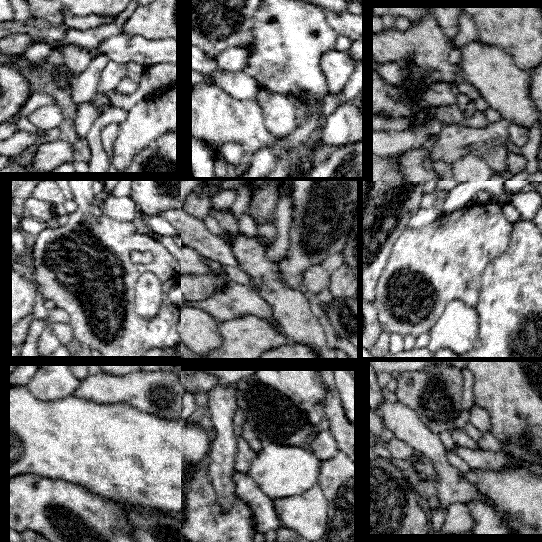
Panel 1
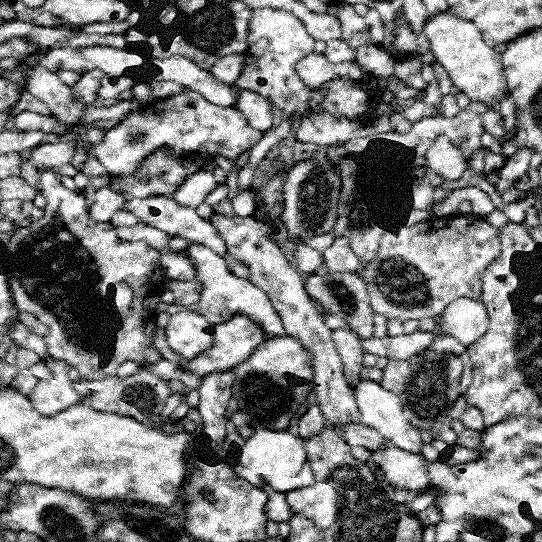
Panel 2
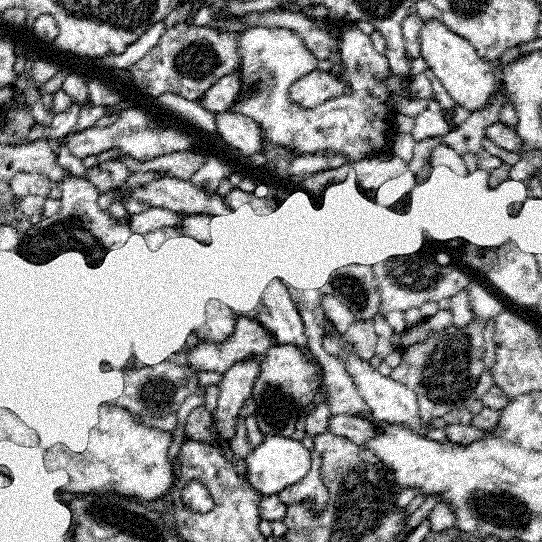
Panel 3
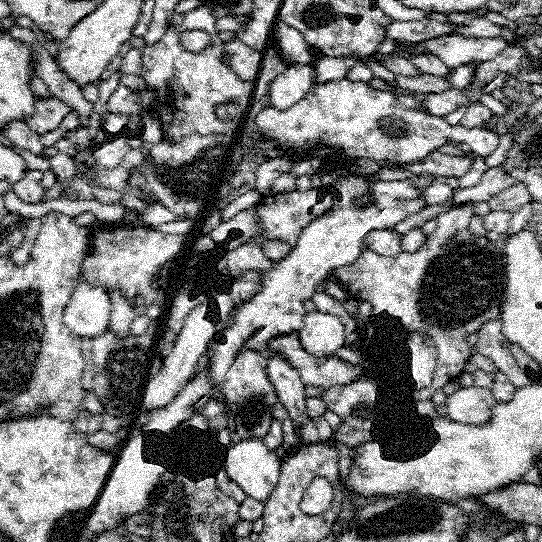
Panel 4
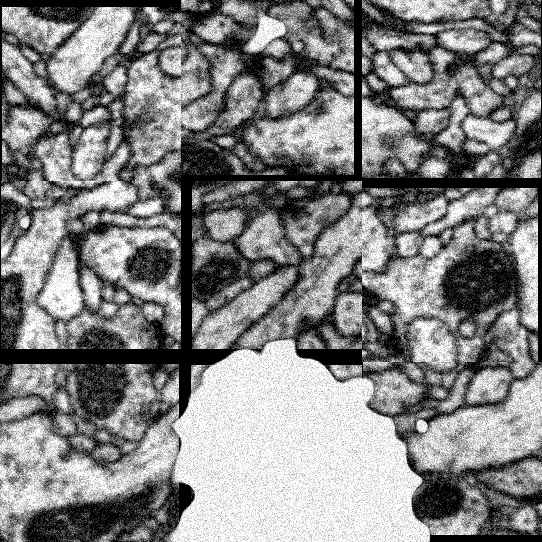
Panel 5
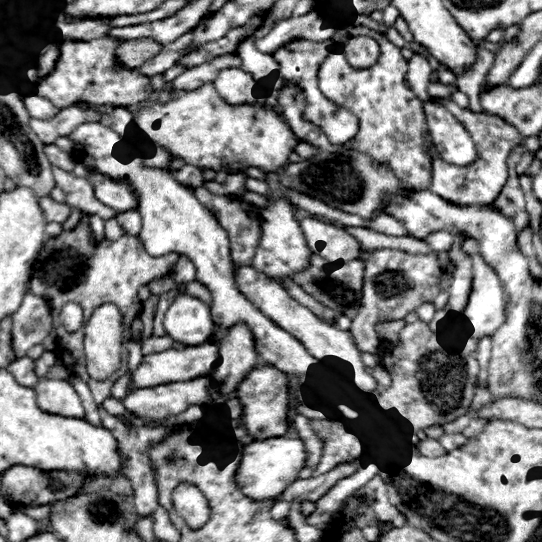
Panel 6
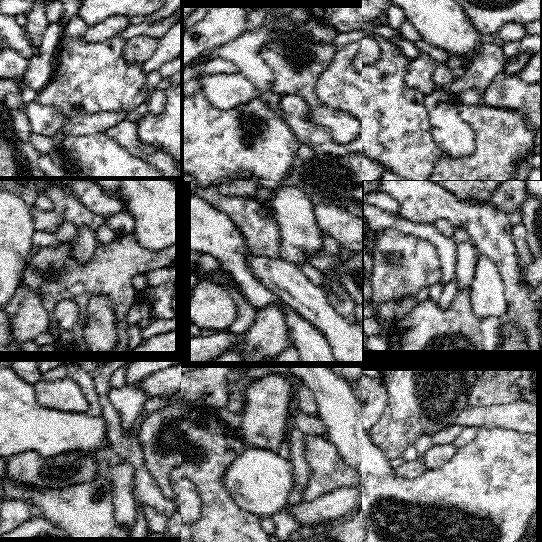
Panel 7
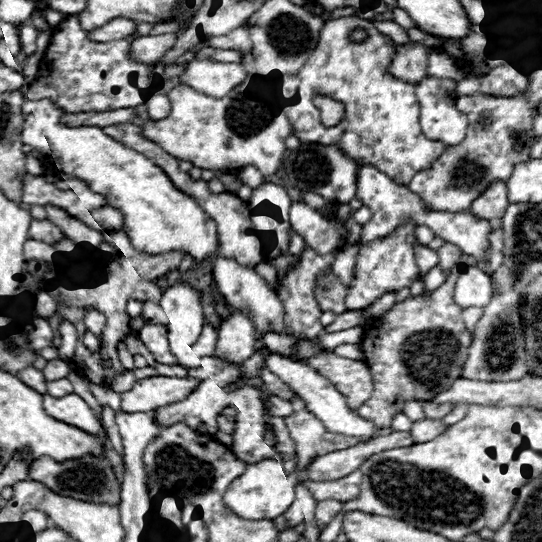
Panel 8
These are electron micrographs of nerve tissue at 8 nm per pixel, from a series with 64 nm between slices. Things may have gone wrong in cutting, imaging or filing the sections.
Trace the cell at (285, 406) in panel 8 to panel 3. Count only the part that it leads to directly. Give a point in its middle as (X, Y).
(361, 431)

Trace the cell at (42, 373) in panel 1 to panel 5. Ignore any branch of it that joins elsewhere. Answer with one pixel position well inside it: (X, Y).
(489, 386)

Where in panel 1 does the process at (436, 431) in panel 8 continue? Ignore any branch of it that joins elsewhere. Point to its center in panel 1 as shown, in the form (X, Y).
(489, 442)

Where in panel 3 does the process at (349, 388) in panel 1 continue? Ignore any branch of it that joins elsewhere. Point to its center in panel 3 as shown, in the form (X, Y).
(362, 334)

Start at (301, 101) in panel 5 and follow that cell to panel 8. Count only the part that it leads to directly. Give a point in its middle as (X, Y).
(209, 78)

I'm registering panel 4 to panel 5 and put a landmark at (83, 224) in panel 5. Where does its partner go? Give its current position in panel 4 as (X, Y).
(112, 230)

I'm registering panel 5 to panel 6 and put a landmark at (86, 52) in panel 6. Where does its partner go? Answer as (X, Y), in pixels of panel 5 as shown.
(448, 59)

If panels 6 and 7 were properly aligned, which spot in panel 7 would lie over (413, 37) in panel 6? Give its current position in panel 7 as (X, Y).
(421, 35)

